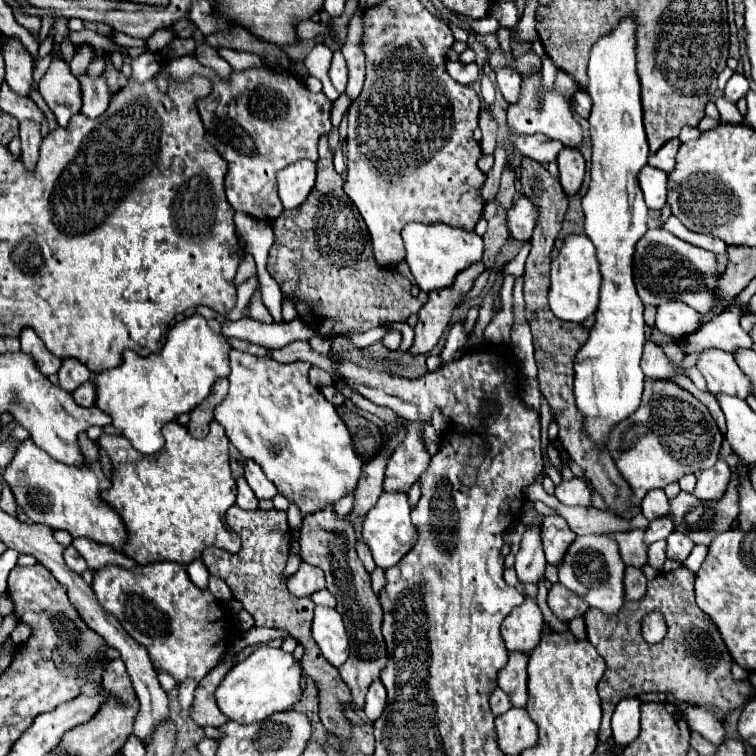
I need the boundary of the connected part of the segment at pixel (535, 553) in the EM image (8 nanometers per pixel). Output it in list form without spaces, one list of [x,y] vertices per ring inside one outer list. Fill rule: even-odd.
[[[538,525],[526,527],[520,541],[520,551],[516,555],[518,579],[526,583],[538,583],[544,577],[544,567],[546,567],[546,559],[542,549],[540,527]]]

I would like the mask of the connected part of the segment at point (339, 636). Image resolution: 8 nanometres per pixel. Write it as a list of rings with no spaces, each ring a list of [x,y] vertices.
[[[316,605],[314,621],[312,621],[312,635],[322,655],[334,667],[340,667],[348,659],[348,635],[344,629],[342,615],[336,609]]]

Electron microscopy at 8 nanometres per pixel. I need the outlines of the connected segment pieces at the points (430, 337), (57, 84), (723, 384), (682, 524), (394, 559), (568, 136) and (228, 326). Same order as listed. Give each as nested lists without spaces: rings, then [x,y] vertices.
[[[474,263],[472,267],[464,269],[452,287],[436,289],[428,297],[428,303],[418,311],[418,325],[414,327],[416,337],[410,353],[428,353],[440,339],[442,331],[446,329],[452,309],[458,305],[460,297],[470,291],[474,279],[486,269],[484,263]]]
[[[62,59],[50,65],[46,75],[38,83],[38,91],[52,109],[52,113],[56,115],[60,127],[66,127],[70,117],[80,113],[82,107],[80,83],[78,79],[74,79],[74,75],[70,73]]]
[[[704,349],[698,355],[696,367],[704,375],[712,395],[718,395],[720,391],[724,391],[746,399],[752,391],[748,377],[736,365],[732,353],[726,353],[720,349]]]
[[[742,463],[738,467],[738,471],[732,473],[730,485],[728,485],[726,493],[722,495],[722,499],[718,499],[718,501],[702,501],[702,499],[696,499],[696,495],[692,495],[692,493],[680,491],[680,495],[670,501],[670,513],[672,513],[672,517],[676,517],[676,529],[678,531],[688,531],[688,537],[694,543],[704,543],[704,545],[710,545],[710,541],[716,537],[716,533],[728,531],[732,527],[732,521],[736,521],[738,515],[740,515],[738,489],[740,489],[740,473],[742,471],[750,473],[750,465]]]
[[[384,491],[380,495],[378,503],[366,513],[366,521],[364,521],[364,527],[362,527],[362,537],[368,543],[368,547],[372,551],[372,557],[374,557],[378,567],[382,567],[382,569],[394,567],[416,543],[418,531],[416,531],[416,527],[410,519],[410,511],[412,511],[412,507],[408,503],[408,493],[404,493],[404,491],[386,493]]]
[[[532,69],[530,73],[522,75],[522,89],[520,89],[520,97],[514,105],[508,107],[508,125],[514,131],[526,133],[526,135],[534,135],[534,133],[542,133],[554,141],[560,141],[564,147],[572,147],[572,149],[580,149],[582,147],[582,127],[578,125],[578,121],[574,119],[574,113],[570,109],[570,97],[566,97],[564,93],[560,93],[558,89],[542,89],[542,73]]]
[[[300,317],[292,319],[290,323],[270,323],[270,325],[254,319],[224,321],[221,324],[221,333],[228,337],[246,339],[266,349],[282,349],[294,341],[308,341],[314,335],[314,331]]]

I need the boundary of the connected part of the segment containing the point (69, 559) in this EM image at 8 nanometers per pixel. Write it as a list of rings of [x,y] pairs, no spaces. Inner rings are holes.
[[[66,547],[66,551],[64,551],[64,561],[66,561],[66,565],[70,567],[70,571],[74,571],[74,573],[78,573],[78,575],[82,575],[82,573],[88,569],[84,557],[82,557],[74,547]]]

